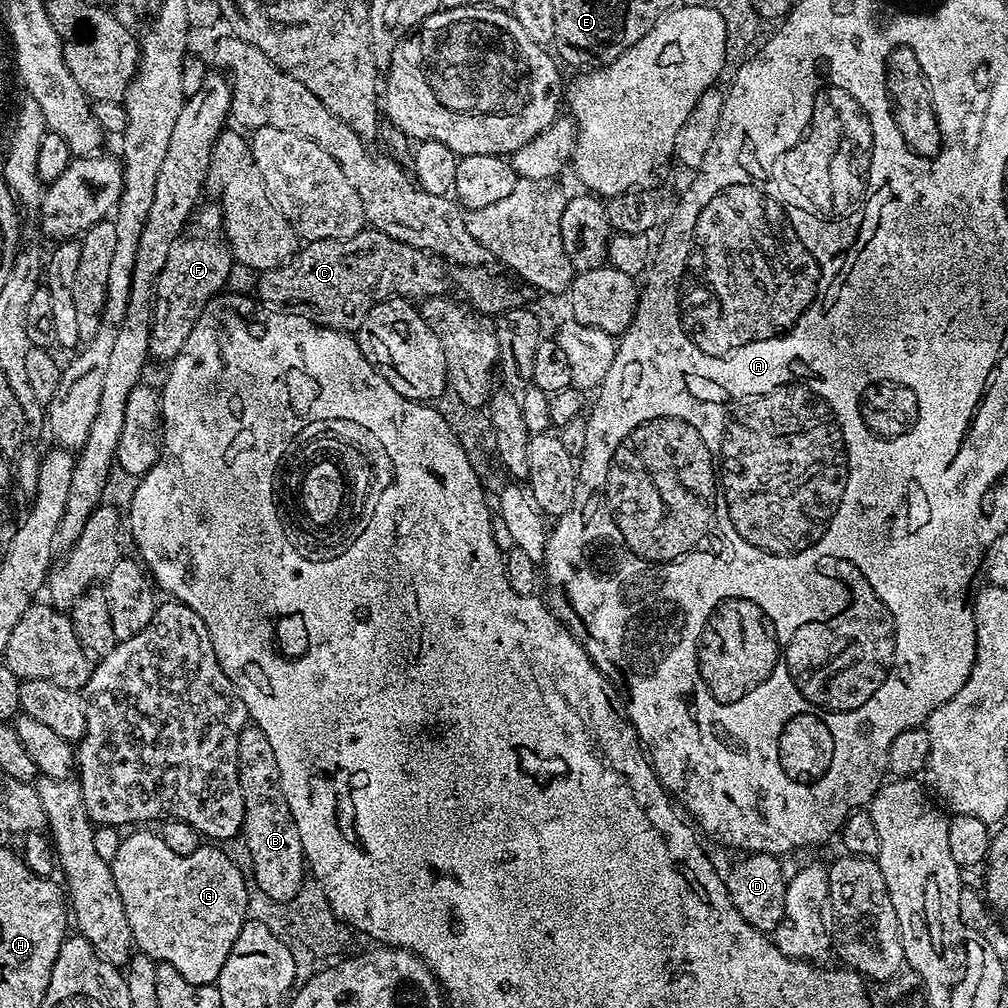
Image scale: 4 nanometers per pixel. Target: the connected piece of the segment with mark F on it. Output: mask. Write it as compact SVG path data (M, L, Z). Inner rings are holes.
M216 206L203 208L198 212L200 232L193 236L185 235L173 242L166 266L162 266L158 274L152 337L148 350L153 357L161 356L164 362L172 361L179 354L186 338L190 338L190 330L194 330L202 310L215 296L225 291L224 283L234 269L232 249L228 247L227 239L221 235L224 226L221 209Z

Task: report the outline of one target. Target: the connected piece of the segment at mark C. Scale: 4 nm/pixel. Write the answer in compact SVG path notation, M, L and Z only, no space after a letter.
M368 226L365 227L363 232L354 234L350 238L342 238L341 240L313 240L305 243L303 247L297 251L296 255L291 256L285 264L280 264L277 268L271 268L270 270L259 273L258 279L260 279L260 281L256 284L257 293L255 292L255 295L258 297L261 304L270 308L276 308L279 312L298 314L302 318L306 318L310 322L314 322L323 328L355 334L359 332L362 322L366 322L366 314L370 314L370 310L373 306L382 303L383 300L391 300L393 298L407 298L412 302L420 302L424 300L425 297L448 296L451 294L453 297L466 302L468 308L470 308L473 312L479 315L488 315L493 317L499 316L500 313L505 312L507 308L519 308L525 303L523 294L520 293L519 290L507 280L507 278L509 279L507 275L504 275L505 277L495 276L494 273L488 271L492 270L489 270L487 267L471 268L465 264L453 264L445 259L445 257L436 255L435 252L430 252L426 248L415 248L414 246L407 244L404 240L398 240L396 237L391 236L389 232Z

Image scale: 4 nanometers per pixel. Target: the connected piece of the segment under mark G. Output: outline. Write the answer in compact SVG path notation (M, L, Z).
M148 830L133 831L136 832L133 836L125 835L118 846L118 854L110 862L114 886L118 886L135 947L154 961L174 966L186 982L215 984L222 962L226 962L230 946L234 946L234 938L238 938L250 912L249 881L246 876L244 881L239 866L226 853L219 852L216 849L219 847L196 848L189 856L179 856L162 837L144 831Z

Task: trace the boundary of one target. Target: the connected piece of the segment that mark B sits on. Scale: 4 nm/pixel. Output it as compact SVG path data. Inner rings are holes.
M249 726L242 730L242 734L238 738L238 778L240 779L240 785L242 786L242 798L244 799L244 827L242 829L242 841L244 840L244 844L246 847L248 847L248 856L250 859L252 859L252 876L251 879L254 881L256 879L256 884L258 887L260 887L260 892L264 896L269 896L270 900L272 902L275 902L277 900L294 900L298 893L303 890L304 885L306 883L306 877L304 877L304 872L306 876L306 861L304 859L304 851L302 850L302 838L298 838L298 826L294 822L294 814L290 814L290 806L286 806L286 794L282 794L282 778L278 774L278 761L276 758L276 755L274 754L274 749L270 746L270 741L267 740L266 734L262 734L262 730L260 728L257 728L255 726Z

